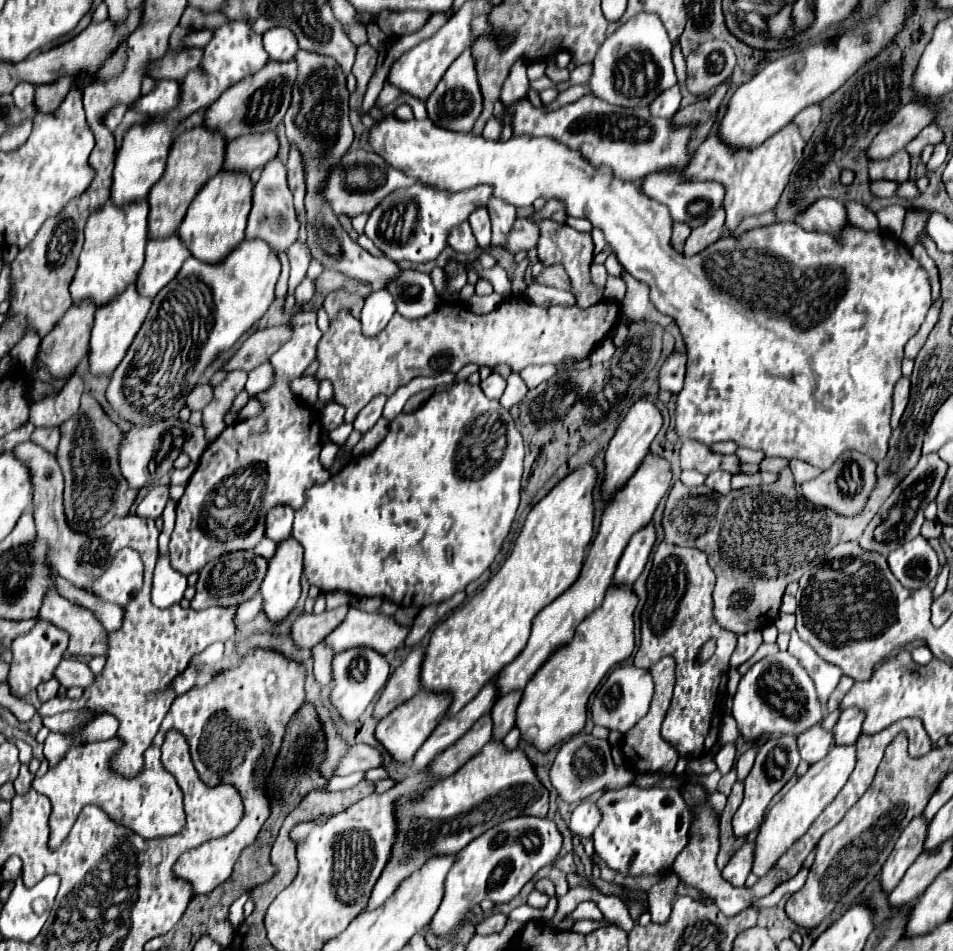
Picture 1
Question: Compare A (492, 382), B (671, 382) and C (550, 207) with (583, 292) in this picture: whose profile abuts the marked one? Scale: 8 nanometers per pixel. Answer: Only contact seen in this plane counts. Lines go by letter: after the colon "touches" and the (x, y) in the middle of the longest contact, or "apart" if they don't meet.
A: apart
B: apart
C: touches (552, 218)

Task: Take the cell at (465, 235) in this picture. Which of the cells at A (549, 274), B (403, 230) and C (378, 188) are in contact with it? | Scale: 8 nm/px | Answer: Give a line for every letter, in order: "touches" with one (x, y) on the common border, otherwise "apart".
A: apart
B: touches (452, 230)
C: apart

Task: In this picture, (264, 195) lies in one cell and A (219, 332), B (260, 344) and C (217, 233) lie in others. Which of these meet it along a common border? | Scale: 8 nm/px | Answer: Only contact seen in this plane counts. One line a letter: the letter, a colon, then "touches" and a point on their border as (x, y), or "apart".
A: touches (264, 242)
B: apart
C: touches (250, 210)

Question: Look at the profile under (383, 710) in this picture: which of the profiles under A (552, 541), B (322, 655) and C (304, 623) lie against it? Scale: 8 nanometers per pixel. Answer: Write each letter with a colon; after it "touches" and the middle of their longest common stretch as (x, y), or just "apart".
A: touches (420, 669)
B: apart
C: apart

